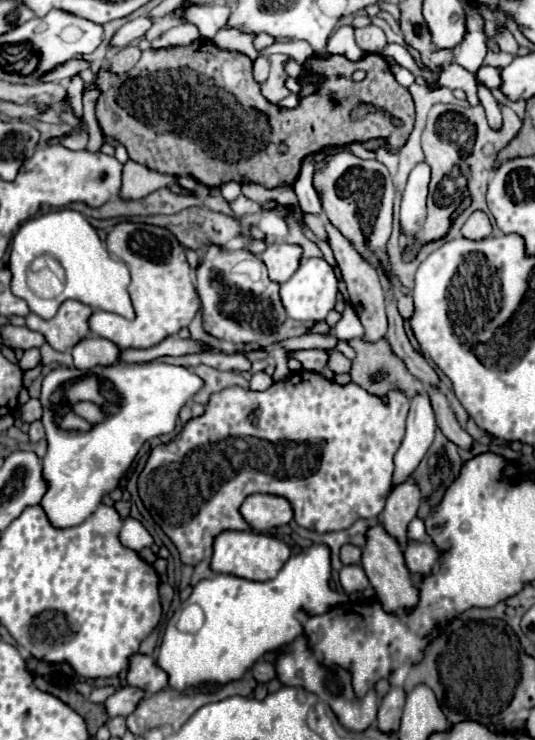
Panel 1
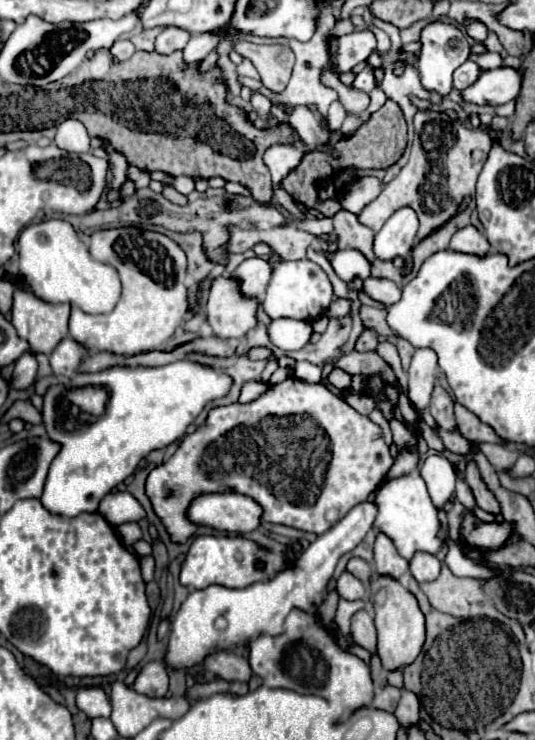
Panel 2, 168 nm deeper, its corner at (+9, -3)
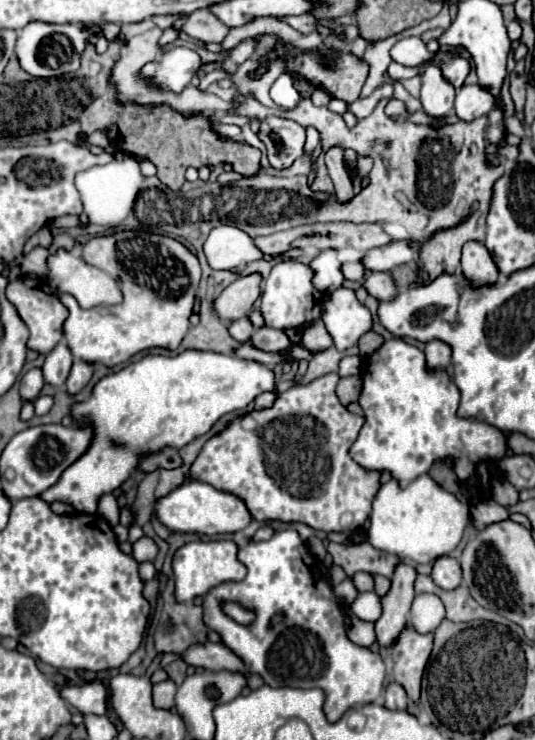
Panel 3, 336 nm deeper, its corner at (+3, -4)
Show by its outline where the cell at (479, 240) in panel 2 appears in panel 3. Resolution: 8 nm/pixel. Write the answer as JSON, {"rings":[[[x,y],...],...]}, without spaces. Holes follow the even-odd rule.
{"rings":[[[469,241],[463,247],[461,269],[473,289],[481,289],[481,285],[495,285],[499,279],[497,265],[493,263],[489,251],[485,249],[485,245],[475,241]]]}

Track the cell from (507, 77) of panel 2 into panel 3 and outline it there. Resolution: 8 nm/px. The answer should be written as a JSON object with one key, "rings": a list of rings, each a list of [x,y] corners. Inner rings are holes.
{"rings":[[[463,85],[455,97],[455,113],[461,121],[473,121],[487,115],[495,105],[495,97],[479,85]]]}

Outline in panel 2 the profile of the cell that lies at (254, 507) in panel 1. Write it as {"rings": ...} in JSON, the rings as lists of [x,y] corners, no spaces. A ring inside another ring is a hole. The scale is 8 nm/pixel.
{"rings":[[[235,492],[203,494],[195,498],[187,512],[189,520],[223,532],[249,534],[261,526],[263,508],[249,496]]]}

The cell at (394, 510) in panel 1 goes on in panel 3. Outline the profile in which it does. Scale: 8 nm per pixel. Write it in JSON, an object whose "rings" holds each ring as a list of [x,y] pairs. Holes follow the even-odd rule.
{"rings":[[[409,563],[397,565],[395,575],[391,579],[391,589],[381,599],[383,615],[375,623],[377,643],[381,647],[393,647],[393,641],[397,641],[401,629],[405,629],[409,621],[409,609],[415,597],[413,581],[415,581],[415,567]]]}

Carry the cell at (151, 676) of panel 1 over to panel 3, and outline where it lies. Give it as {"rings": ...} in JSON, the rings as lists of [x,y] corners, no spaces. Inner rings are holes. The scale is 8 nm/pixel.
{"rings":[[[167,679],[163,683],[155,683],[153,685],[153,705],[157,709],[173,709],[175,691],[177,691],[177,687],[171,679]]]}

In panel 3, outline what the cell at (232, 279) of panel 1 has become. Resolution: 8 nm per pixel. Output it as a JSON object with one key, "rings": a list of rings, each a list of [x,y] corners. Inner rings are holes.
{"rings":[[[247,317],[237,319],[237,321],[233,321],[229,325],[229,335],[239,343],[247,343],[251,339],[251,333],[253,333],[253,325],[251,325],[251,321]]]}

